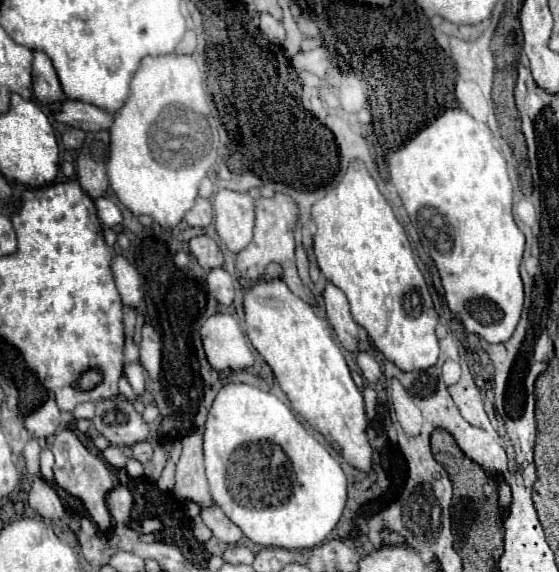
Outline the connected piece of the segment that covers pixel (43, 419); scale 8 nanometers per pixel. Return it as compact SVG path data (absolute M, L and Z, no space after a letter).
M49 399L39 411L31 413L27 419L25 419L25 429L37 437L37 439L47 439L51 437L57 427L59 427L59 417L61 417L61 411L59 407L55 405L53 399Z

